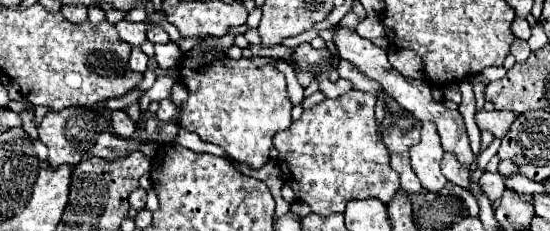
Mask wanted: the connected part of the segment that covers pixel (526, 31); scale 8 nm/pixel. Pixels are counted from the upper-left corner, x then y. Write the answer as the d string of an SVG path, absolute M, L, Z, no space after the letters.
M516 19L516 21L512 23L512 33L514 33L518 39L528 41L528 37L530 37L530 25L528 25L528 21L526 21L526 19Z

